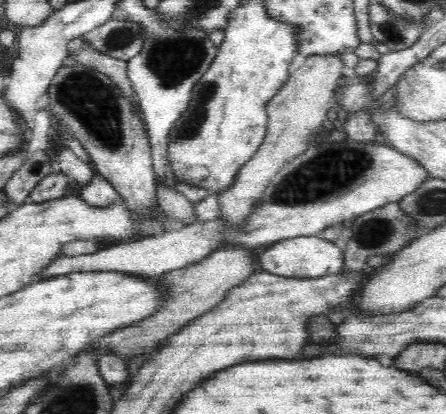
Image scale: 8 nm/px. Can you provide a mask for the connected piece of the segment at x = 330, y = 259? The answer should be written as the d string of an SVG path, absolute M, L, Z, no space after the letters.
M317 235L297 236L279 240L257 256L257 266L271 274L299 279L319 278L336 275L343 270L343 251L333 245L331 241L320 239Z

